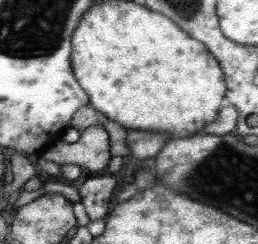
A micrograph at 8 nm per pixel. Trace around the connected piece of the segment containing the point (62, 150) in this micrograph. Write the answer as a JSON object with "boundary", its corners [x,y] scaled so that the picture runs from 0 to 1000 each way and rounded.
{"boundary":[[[364,508],[314,533],[310,561],[287,590],[225,578],[194,607],[151,627],[151,643],[225,676],[295,672],[357,709],[388,709],[395,697],[411,705],[407,684],[419,656],[434,643],[434,627],[422,623],[422,553],[399,512]]]}

